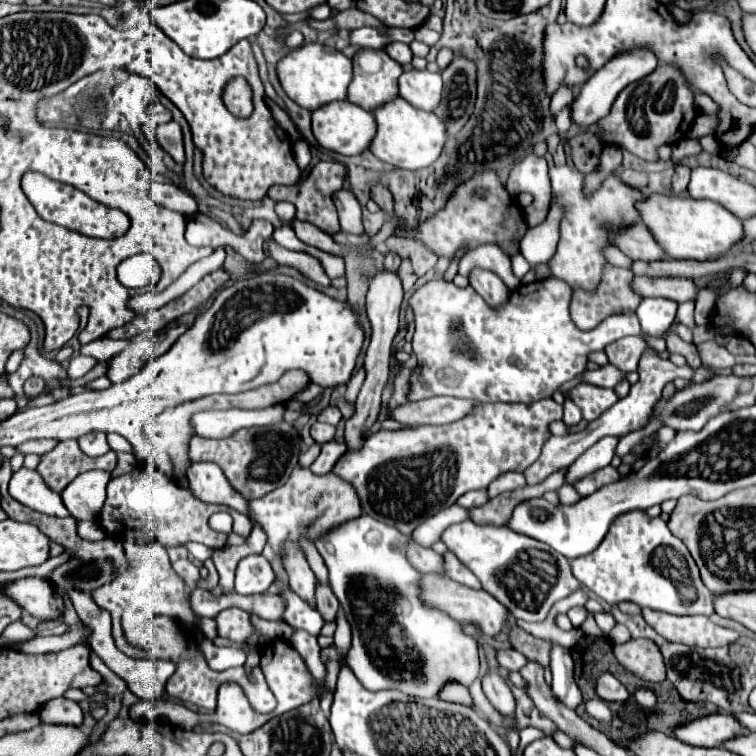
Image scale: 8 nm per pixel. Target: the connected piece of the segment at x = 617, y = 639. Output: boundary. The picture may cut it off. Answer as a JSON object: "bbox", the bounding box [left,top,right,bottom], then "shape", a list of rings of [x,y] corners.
{"bbox":[609,625,631,643],"shape":[[[615,625],[615,627],[611,629],[611,633],[609,633],[609,639],[611,639],[613,643],[627,643],[631,637],[629,637],[629,631],[625,629],[625,625]]]}

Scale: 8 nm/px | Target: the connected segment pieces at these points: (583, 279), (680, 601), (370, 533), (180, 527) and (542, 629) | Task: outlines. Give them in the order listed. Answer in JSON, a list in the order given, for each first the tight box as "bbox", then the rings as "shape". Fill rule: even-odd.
[{"bbox":[547,165,647,293],"shape":[[[569,165],[551,167],[549,177],[555,203],[563,207],[563,217],[559,223],[561,237],[553,259],[547,263],[549,273],[551,277],[563,279],[571,289],[595,293],[607,265],[605,249],[613,245],[613,237],[619,233],[619,229],[627,229],[641,219],[641,215],[637,213],[637,203],[645,201],[647,197],[643,191],[623,183],[617,175],[607,175],[599,189],[587,195],[583,173]]]},{"bbox":[571,511,715,615],"shape":[[[641,511],[617,517],[597,551],[573,559],[571,569],[583,587],[611,605],[631,601],[639,607],[649,607],[673,615],[715,613],[713,595],[703,585],[689,549],[667,529],[667,523],[663,519],[649,519]],[[659,549],[661,557],[657,555]]]},{"bbox":[317,515,479,697],"shape":[[[361,515],[321,537],[317,541],[317,551],[329,569],[329,585],[351,623],[353,643],[347,653],[347,665],[355,677],[373,691],[399,689],[415,697],[435,697],[445,681],[455,679],[469,685],[473,679],[477,679],[479,651],[477,641],[463,633],[461,623],[423,601],[419,587],[421,573],[413,569],[407,559],[409,543],[411,535],[403,535],[391,525],[385,525],[369,515]]]},{"bbox":[99,467,253,549],"shape":[[[141,467],[133,469],[131,473],[125,473],[117,479],[111,479],[107,485],[107,499],[99,515],[99,525],[109,533],[109,523],[119,521],[127,529],[143,531],[145,535],[151,535],[155,541],[159,541],[163,547],[179,547],[189,541],[203,543],[213,549],[221,549],[225,545],[225,533],[217,533],[209,527],[209,517],[217,511],[227,511],[233,515],[233,529],[235,533],[247,537],[253,529],[253,523],[249,517],[241,511],[235,511],[225,505],[213,505],[205,503],[197,497],[193,497],[189,491],[179,487],[171,477],[163,475],[155,467]]]},{"bbox":[517,613,565,645],"shape":[[[549,613],[549,617],[541,623],[541,625],[533,625],[533,623],[525,623],[525,621],[517,621],[517,625],[521,629],[525,629],[527,633],[535,635],[535,637],[541,637],[541,639],[547,639],[547,641],[557,641],[561,645],[565,645],[565,631],[561,631],[555,623],[555,617]]]}]

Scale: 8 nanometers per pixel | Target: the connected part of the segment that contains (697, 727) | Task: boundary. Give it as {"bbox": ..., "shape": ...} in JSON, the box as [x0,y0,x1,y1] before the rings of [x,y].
{"bbox":[675,713,751,747],"shape":[[[729,713],[701,717],[681,729],[675,729],[675,737],[679,737],[679,741],[695,747],[723,747],[725,741],[749,733],[751,731]]]}

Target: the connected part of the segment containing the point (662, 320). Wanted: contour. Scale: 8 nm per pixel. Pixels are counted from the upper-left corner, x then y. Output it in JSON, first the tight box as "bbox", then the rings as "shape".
{"bbox":[637,299,675,337],"shape":[[[643,299],[637,307],[637,317],[643,333],[659,337],[665,333],[675,319],[675,305],[669,299]]]}

